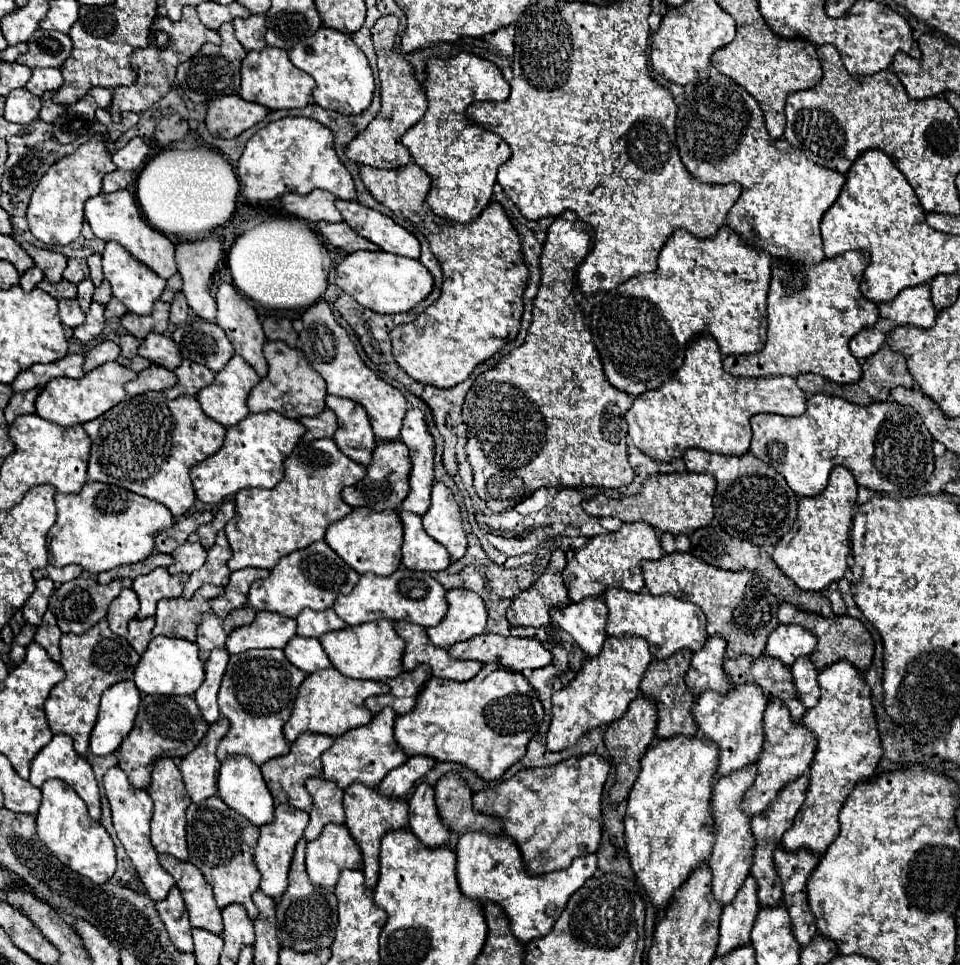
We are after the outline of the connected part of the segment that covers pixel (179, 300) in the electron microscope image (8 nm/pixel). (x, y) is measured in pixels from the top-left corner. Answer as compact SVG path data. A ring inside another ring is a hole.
M178 292L172 300L172 310L170 310L170 322L172 324L184 324L188 318L188 304L182 292Z

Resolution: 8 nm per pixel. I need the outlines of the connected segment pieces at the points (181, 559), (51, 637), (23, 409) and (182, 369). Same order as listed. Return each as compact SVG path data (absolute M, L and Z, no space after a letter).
M196 532L190 534L188 540L186 540L186 544L178 546L172 552L172 556L174 556L174 564L168 568L172 574L178 574L178 572L190 574L190 572L202 568L204 562L206 562L206 550L202 548L200 538L198 538Z
M48 610L44 614L44 618L42 618L42 624L38 626L34 642L40 644L54 662L60 662L60 636L62 636L62 632L60 632L60 628L56 624L56 618Z
M42 386L38 388L32 388L28 392L16 392L10 400L10 404L6 406L6 422L12 424L16 416L20 414L34 414L36 408L34 408L34 402L38 398L38 394L42 392Z
M182 360L182 364L174 372L178 376L178 384L174 388L164 390L164 394L168 398L196 396L202 388L206 388L214 382L214 372L202 364L192 362L192 360Z

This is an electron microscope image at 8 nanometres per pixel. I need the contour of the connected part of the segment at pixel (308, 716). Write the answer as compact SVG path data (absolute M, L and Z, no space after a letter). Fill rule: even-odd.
M336 668L318 670L314 674L308 674L306 680L300 686L300 694L296 700L296 706L292 710L290 720L284 724L284 738L288 742L294 742L304 732L318 732L328 734L332 738L342 736L344 732L364 726L372 720L372 712L364 706L364 700L368 696L386 694L388 686L384 682L374 680L352 680L340 674Z

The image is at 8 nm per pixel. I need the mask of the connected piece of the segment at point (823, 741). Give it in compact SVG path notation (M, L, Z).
M838 660L820 672L818 682L822 696L818 704L806 710L802 718L804 726L818 736L816 756L808 770L810 788L800 814L794 818L790 830L786 830L782 838L782 846L792 852L804 846L816 854L824 854L828 844L838 836L838 814L844 800L854 790L856 782L876 774L882 758L882 744L876 712L870 700L872 690L864 682L860 670L856 670L848 660Z

